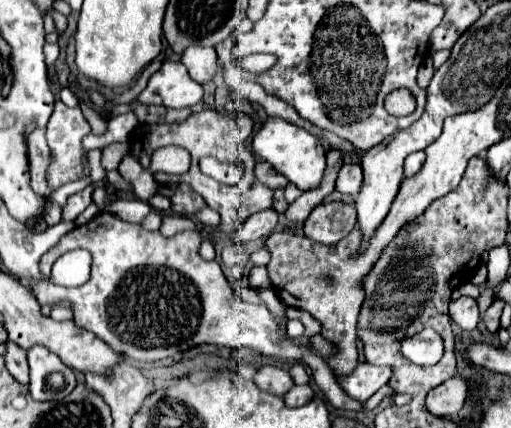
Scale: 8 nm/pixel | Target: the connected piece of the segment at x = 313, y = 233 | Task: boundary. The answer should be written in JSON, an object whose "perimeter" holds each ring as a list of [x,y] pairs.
{"perimeter":[[[329,202],[313,208],[305,220],[305,236],[321,244],[337,244],[355,226],[357,212],[351,204]]]}

